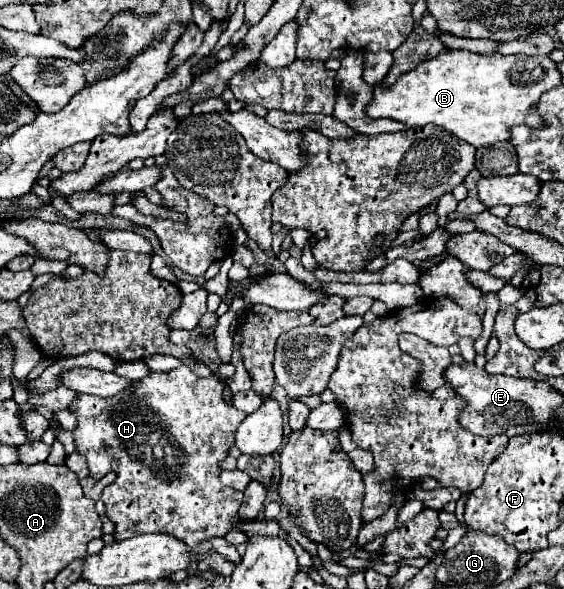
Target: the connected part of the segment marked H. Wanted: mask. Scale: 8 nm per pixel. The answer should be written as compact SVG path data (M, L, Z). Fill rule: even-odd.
M182 364L166 372L150 370L148 376L132 384L132 388L124 388L124 392L118 392L112 398L78 394L70 402L68 410L78 420L78 426L72 432L76 452L86 456L90 476L100 480L108 472L116 474L116 480L102 492L106 514L116 524L116 540L158 532L174 536L188 548L194 548L204 540L224 536L232 530L230 518L238 516L244 496L242 492L224 486L218 476L222 472L220 462L234 446L234 432L246 414L232 404L226 404L222 392L224 384L216 376L198 378L186 364Z

